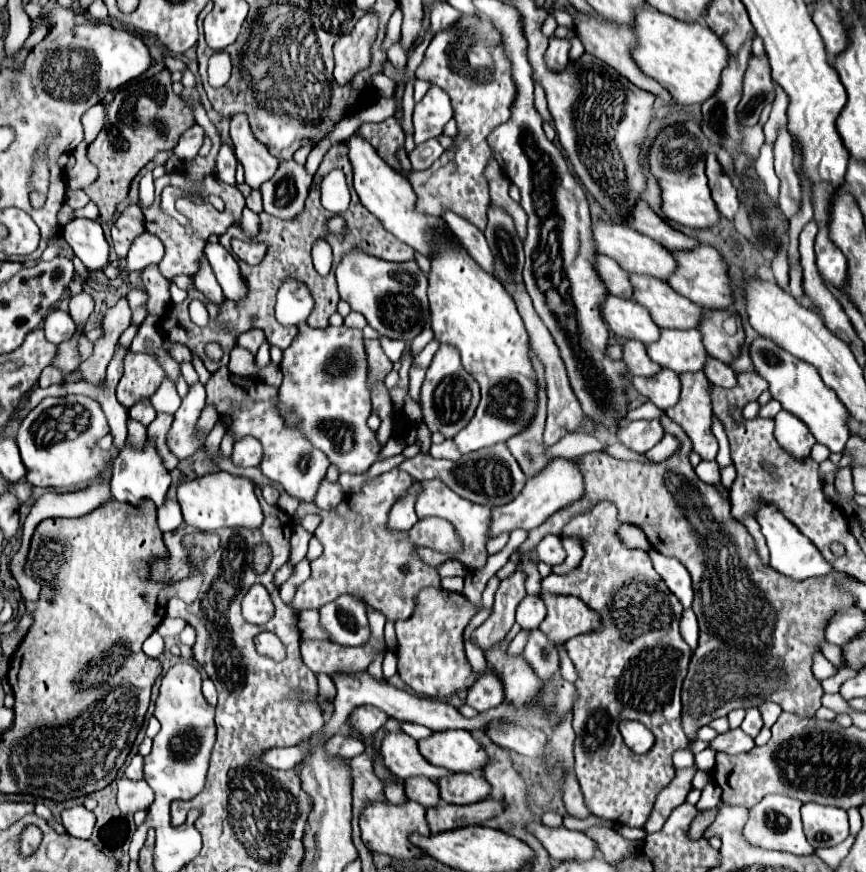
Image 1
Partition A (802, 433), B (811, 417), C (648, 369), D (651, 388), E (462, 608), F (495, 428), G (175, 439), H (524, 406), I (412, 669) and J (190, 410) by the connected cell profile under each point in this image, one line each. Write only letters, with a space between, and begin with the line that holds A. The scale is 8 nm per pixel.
A
B
C
D
E I
F H
G J

